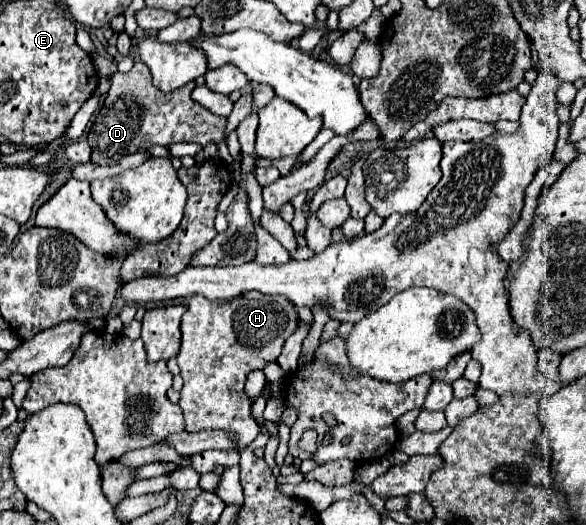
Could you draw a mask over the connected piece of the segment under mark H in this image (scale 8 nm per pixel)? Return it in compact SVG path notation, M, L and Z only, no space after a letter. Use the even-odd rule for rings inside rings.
M246 292L232 300L208 300L204 296L192 296L188 310L182 316L182 346L178 354L180 376L184 378L184 386L180 392L180 408L184 412L184 430L200 432L200 430L228 430L240 436L240 448L250 444L260 428L250 418L250 398L244 392L244 380L252 370L262 370L266 364L276 362L282 350L282 344L290 334L298 328L298 310L296 306L282 296L266 296L260 292Z

